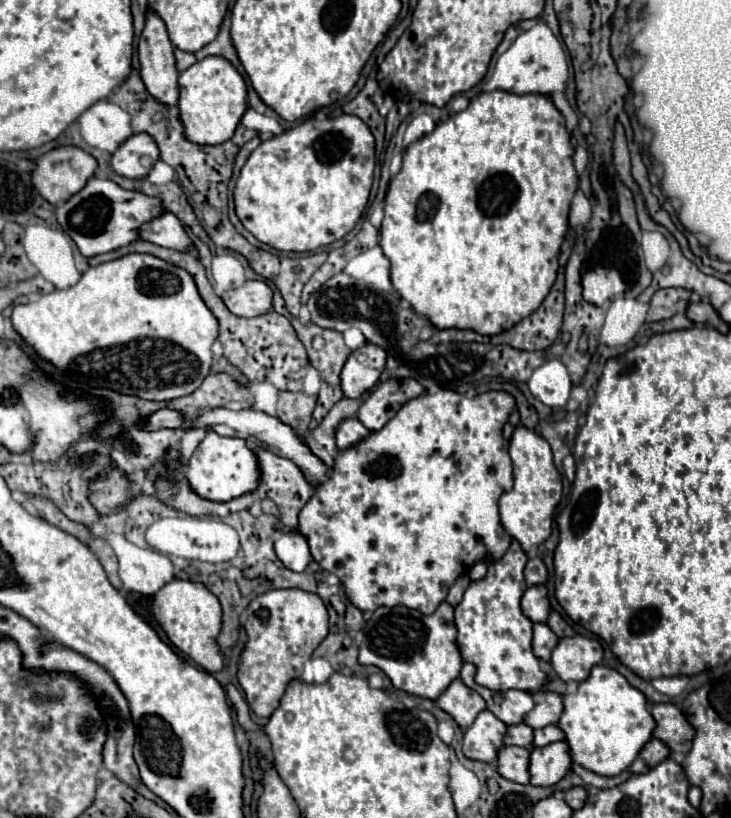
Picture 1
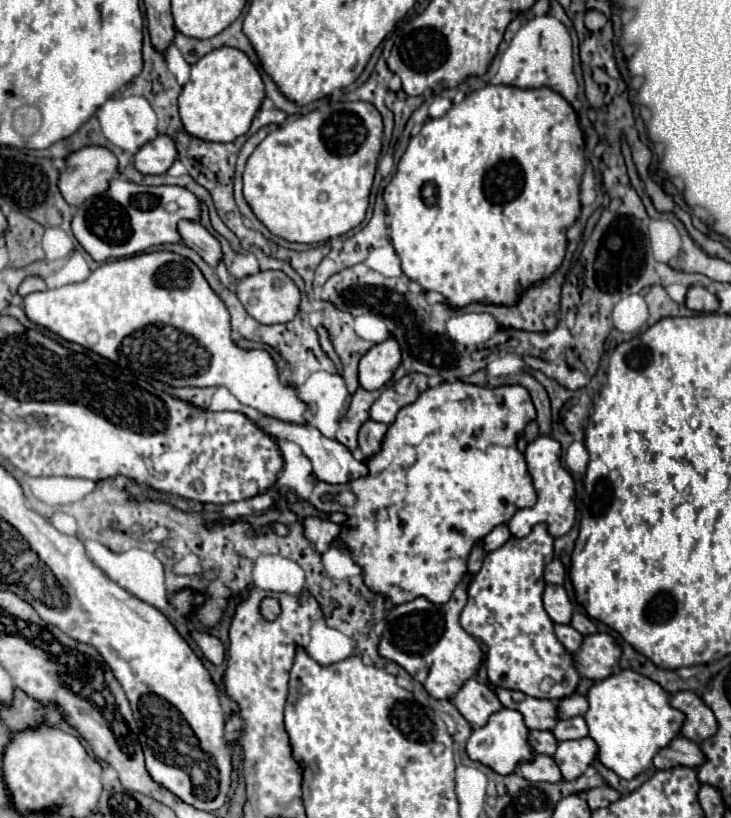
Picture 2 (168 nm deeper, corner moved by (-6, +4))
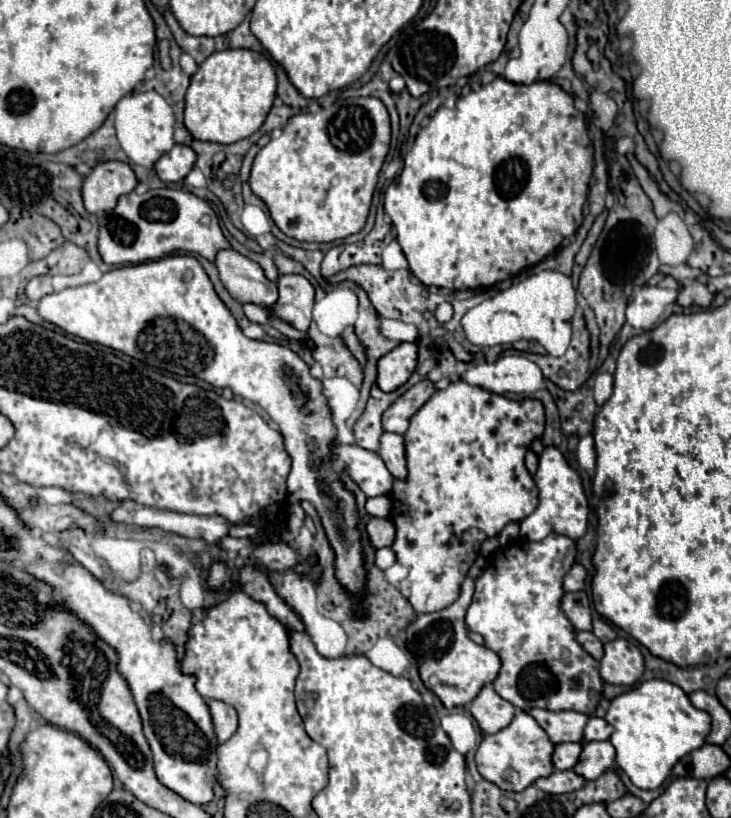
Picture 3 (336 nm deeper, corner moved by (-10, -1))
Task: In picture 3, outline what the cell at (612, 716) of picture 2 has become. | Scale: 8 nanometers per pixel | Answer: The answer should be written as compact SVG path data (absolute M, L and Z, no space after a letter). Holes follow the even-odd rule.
M645 680L637 688L615 696L605 720L613 728L609 742L617 752L617 766L643 790L659 788L671 774L673 764L691 750L701 748L711 730L711 716L697 710L679 686L663 680Z

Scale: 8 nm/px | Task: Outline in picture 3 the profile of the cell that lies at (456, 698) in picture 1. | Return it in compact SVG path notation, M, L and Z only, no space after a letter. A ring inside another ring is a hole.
M491 684L485 686L485 688L481 688L481 692L477 694L477 698L471 702L469 712L477 720L479 728L485 734L499 732L515 716L515 708L507 700L499 698L499 694L493 690Z

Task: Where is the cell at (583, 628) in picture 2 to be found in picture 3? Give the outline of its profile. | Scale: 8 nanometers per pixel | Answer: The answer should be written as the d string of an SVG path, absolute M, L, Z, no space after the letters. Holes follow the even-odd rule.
M595 618L593 620L593 630L591 630L601 642L611 642L611 640L615 640L617 638L617 634L615 634L615 630L605 622L605 620L601 620L601 618Z

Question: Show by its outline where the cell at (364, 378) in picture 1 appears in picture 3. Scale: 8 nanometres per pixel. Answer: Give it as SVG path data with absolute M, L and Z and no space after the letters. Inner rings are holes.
M403 342L377 362L377 386L383 392L393 392L397 390L411 372L415 370L417 364L417 346Z

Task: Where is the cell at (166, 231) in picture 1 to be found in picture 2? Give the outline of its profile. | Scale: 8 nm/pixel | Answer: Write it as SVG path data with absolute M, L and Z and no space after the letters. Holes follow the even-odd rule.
M181 221L179 233L183 237L183 243L197 251L213 269L223 261L223 249L221 243L201 225L193 221Z

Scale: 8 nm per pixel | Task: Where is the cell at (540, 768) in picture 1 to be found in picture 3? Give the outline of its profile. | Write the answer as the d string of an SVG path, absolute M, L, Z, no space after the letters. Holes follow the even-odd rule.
M589 742L583 746L579 762L573 766L573 772L583 776L585 780L595 780L605 770L611 768L615 760L615 748L611 742Z

